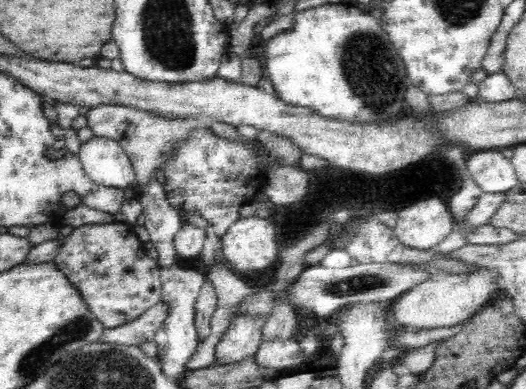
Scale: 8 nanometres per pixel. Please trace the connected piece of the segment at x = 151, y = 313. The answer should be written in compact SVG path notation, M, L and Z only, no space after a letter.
M163 300L145 311L138 319L119 325L118 327L105 328L99 340L114 344L135 344L141 346L146 341L153 341L156 331L167 318L170 304Z

